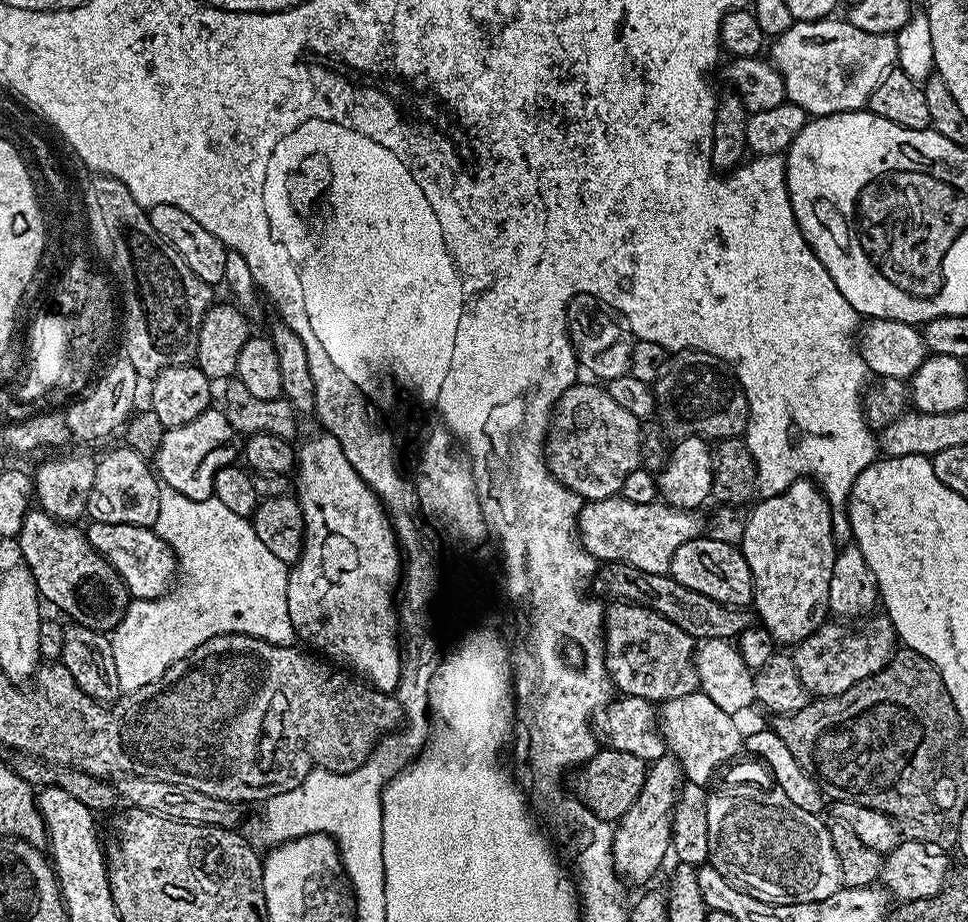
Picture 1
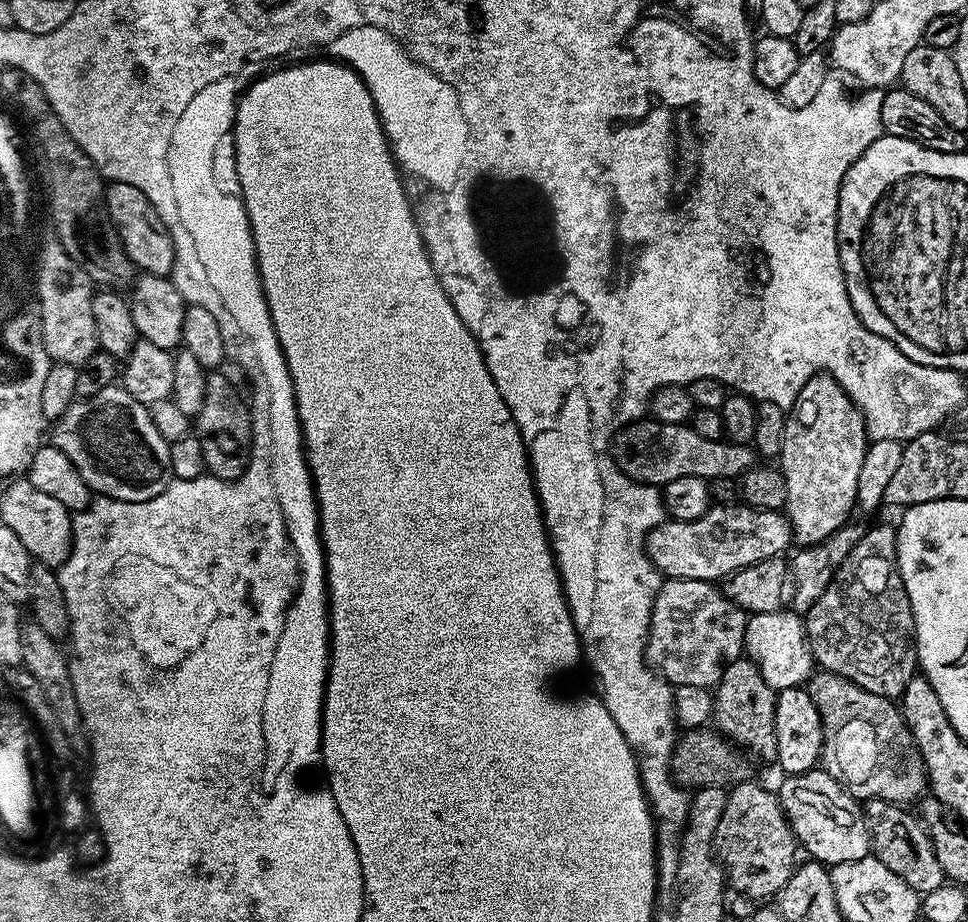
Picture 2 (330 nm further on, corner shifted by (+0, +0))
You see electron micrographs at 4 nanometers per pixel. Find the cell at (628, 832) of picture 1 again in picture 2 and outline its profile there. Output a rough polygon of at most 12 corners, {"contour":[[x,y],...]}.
{"contour":[[747,658],[714,689],[714,724],[776,756],[776,692]]}

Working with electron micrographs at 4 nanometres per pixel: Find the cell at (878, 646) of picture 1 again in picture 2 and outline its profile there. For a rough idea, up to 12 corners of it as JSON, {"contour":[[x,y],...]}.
{"contour":[[869,527],[806,613],[823,671],[903,697],[916,623],[896,528]]}

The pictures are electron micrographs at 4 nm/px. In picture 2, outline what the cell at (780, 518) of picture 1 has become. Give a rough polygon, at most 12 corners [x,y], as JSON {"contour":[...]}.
{"contour":[[836,379],[802,386],[778,457],[797,545],[849,523],[869,443]]}

